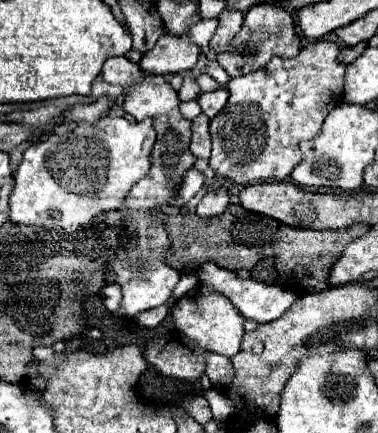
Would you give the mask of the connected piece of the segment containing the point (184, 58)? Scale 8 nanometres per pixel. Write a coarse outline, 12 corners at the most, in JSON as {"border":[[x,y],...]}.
{"border":[[163,34],[139,66],[145,74],[179,74],[201,50],[189,36]]}

